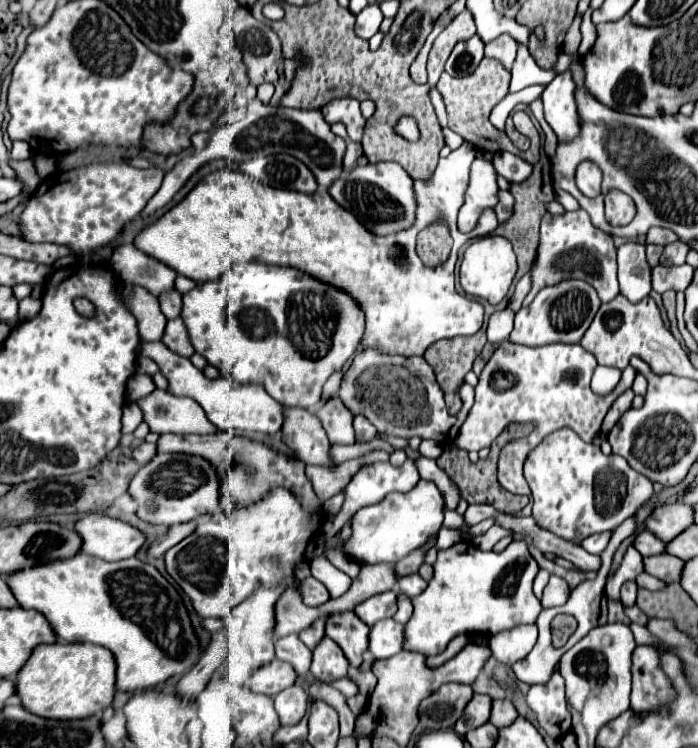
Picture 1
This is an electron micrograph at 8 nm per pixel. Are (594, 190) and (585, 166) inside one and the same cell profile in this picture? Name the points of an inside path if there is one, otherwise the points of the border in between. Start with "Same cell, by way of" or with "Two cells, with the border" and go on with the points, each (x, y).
Same cell, by way of (596, 188)

